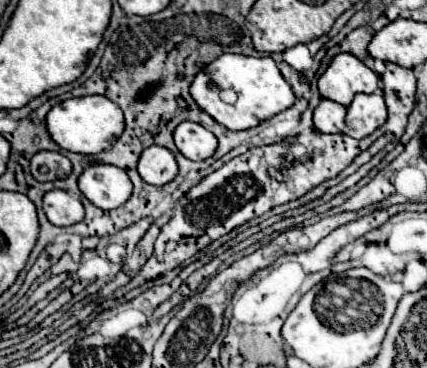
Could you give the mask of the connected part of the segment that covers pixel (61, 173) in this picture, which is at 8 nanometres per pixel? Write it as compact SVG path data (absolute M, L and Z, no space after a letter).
M38 151L30 159L30 173L38 181L54 181L62 179L72 171L72 163L68 157L56 151Z

